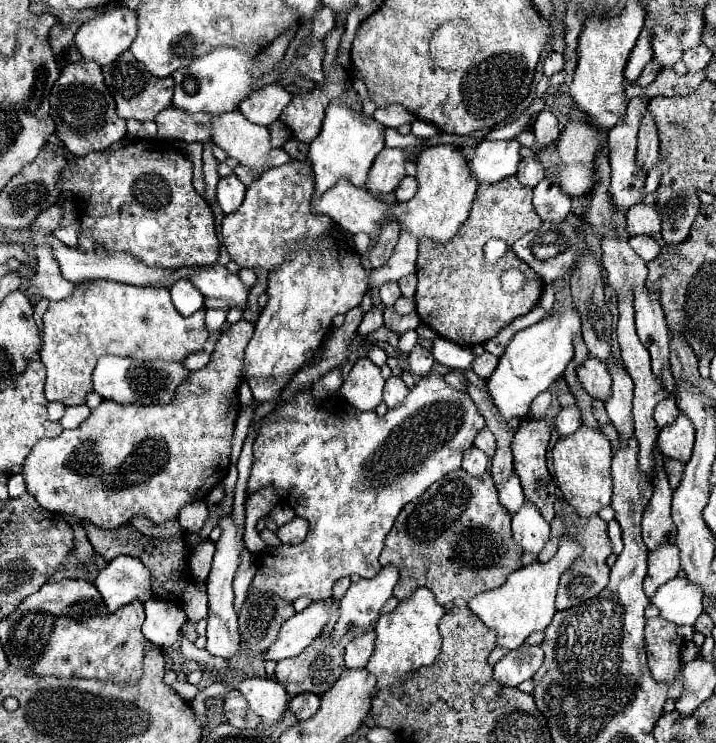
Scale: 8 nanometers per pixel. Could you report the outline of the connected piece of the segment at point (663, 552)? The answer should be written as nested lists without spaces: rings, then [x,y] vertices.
[[[663,544],[655,552],[649,552],[647,566],[649,566],[649,572],[645,576],[643,590],[649,598],[653,598],[657,588],[661,588],[661,584],[667,584],[669,580],[673,580],[679,572],[679,552],[677,552],[677,548],[671,546],[671,544]]]

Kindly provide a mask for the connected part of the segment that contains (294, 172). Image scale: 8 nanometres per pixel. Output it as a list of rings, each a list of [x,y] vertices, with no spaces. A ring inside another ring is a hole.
[[[289,162],[279,168],[269,168],[255,180],[245,194],[241,208],[223,218],[221,234],[225,248],[243,268],[277,268],[297,244],[313,240],[331,228],[331,218],[311,212],[313,180],[309,176],[309,162]]]

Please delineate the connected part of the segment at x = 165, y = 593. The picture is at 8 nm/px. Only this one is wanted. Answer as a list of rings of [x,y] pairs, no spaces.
[[[83,522],[87,536],[95,548],[95,552],[99,556],[103,556],[105,560],[115,560],[117,556],[133,556],[139,558],[149,570],[151,570],[151,589],[153,596],[165,602],[177,602],[181,604],[183,600],[183,592],[185,586],[193,580],[189,566],[187,566],[187,552],[185,552],[185,538],[183,536],[175,536],[173,540],[157,540],[157,538],[147,538],[141,532],[137,532],[131,524],[113,528],[113,530],[103,530],[97,528],[89,522]]]

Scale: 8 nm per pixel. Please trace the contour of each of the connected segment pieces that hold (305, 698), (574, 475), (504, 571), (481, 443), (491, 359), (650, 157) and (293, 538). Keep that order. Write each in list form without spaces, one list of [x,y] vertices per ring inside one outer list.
[[[301,694],[291,698],[289,710],[295,714],[299,722],[309,720],[317,710],[319,710],[319,696],[317,694]]]
[[[583,426],[571,436],[559,438],[553,446],[553,468],[563,498],[579,516],[593,516],[611,502],[611,442],[599,428]]]
[[[455,470],[401,510],[385,540],[381,564],[399,568],[401,574],[395,588],[399,600],[409,598],[423,586],[445,606],[455,598],[471,600],[479,592],[503,586],[507,576],[523,566],[521,554],[517,544],[513,544],[511,516],[497,500],[491,474],[469,476],[465,470]]]
[[[483,428],[475,438],[475,446],[479,450],[483,450],[489,458],[493,458],[493,454],[495,454],[495,436],[493,436],[493,432],[489,428]]]
[[[483,352],[473,362],[473,372],[483,380],[487,380],[493,374],[493,368],[497,368],[497,356],[493,356],[489,352]]]
[[[645,108],[641,128],[639,128],[639,146],[637,146],[637,160],[645,168],[645,172],[651,170],[651,166],[659,160],[659,136],[657,126],[653,122],[651,112]]]
[[[295,518],[295,520],[291,520],[289,524],[281,526],[281,528],[277,530],[277,536],[279,536],[279,540],[281,540],[283,544],[299,544],[301,540],[305,540],[307,532],[309,532],[307,520],[305,520],[305,518]]]

